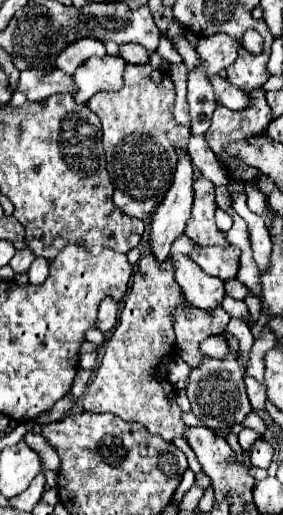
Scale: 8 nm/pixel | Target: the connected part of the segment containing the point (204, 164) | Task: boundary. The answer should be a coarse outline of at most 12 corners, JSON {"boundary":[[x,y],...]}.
{"boundary":[[191,135],[187,151],[215,185],[229,183],[203,135]]}

